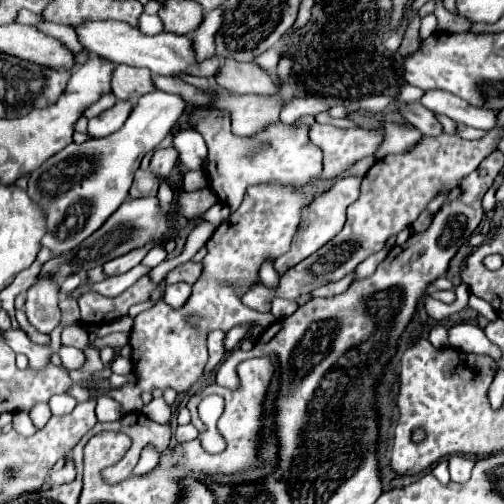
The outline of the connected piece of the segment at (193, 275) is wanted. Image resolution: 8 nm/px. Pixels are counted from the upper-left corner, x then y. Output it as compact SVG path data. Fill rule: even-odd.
M184 263L184 265L180 265L180 267L176 267L176 269L172 269L168 275L166 275L166 279L164 279L164 285L168 287L168 285L174 285L174 283L178 283L178 281L184 281L184 283L188 283L188 285L194 285L196 281L198 281L198 275L202 273L202 263Z

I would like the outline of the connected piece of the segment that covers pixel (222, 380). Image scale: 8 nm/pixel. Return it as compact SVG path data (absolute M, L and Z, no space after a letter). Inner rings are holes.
M234 349L232 354L229 354L229 357L224 359L224 362L218 368L216 375L216 383L218 385L222 385L222 387L238 387L238 377L234 375L234 371L236 371L236 365L242 363L244 359L248 359L248 357L239 357L242 349ZM238 361L238 363L236 363Z

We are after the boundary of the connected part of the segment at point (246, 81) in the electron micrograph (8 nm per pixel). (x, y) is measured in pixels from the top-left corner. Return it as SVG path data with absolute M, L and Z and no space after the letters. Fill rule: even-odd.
M234 59L222 61L222 71L214 75L214 83L226 89L228 93L278 93L278 85L270 79L266 71L262 71L256 63L240 63Z

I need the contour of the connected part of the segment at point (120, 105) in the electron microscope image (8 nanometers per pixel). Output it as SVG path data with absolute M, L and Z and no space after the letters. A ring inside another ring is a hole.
M116 101L114 107L106 109L104 113L100 113L98 117L88 121L88 135L90 137L106 137L106 135L118 131L130 117L132 107L134 105L130 101Z

